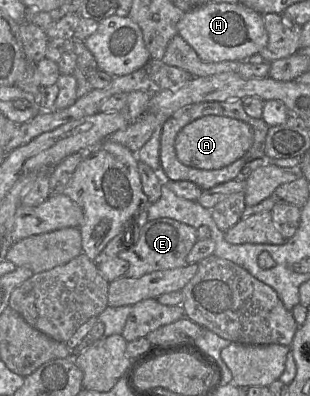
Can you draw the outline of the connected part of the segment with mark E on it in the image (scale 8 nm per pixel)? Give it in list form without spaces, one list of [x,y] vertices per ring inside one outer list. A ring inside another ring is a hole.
[[[158,218],[149,220],[141,228],[138,241],[117,256],[129,263],[125,277],[139,278],[151,272],[185,266],[187,255],[197,240],[197,229],[194,227],[171,218]]]

